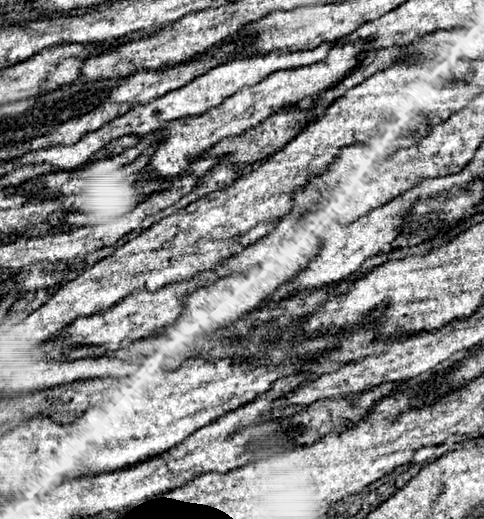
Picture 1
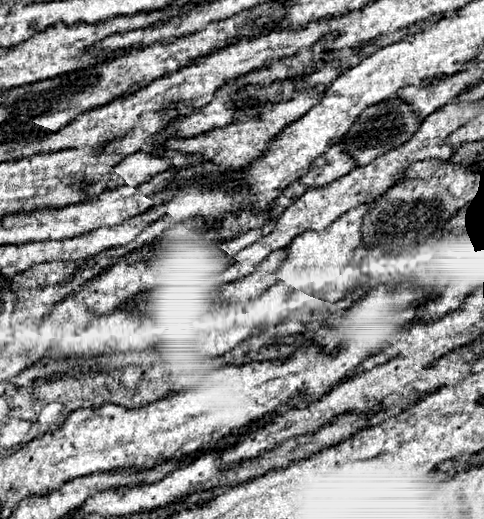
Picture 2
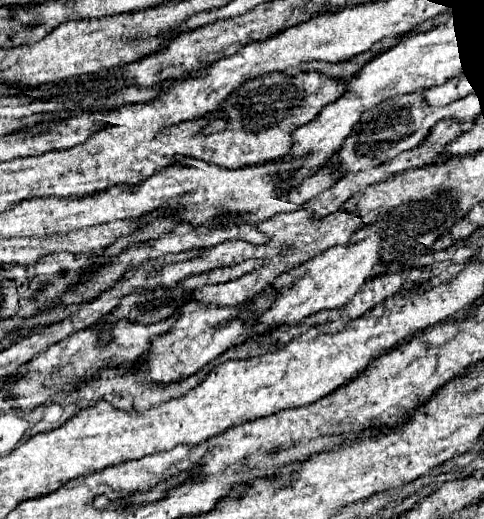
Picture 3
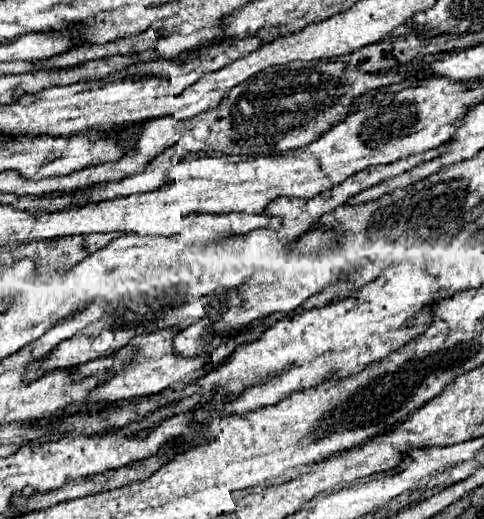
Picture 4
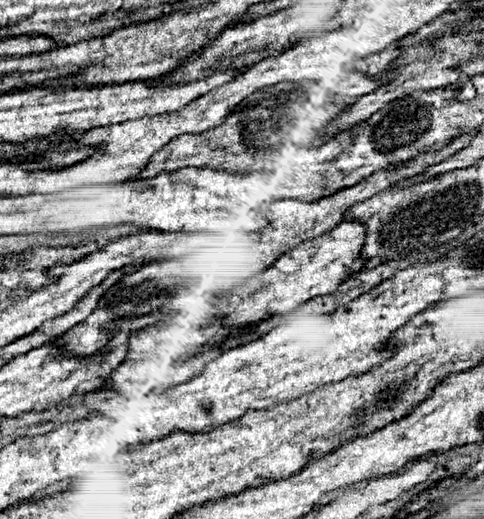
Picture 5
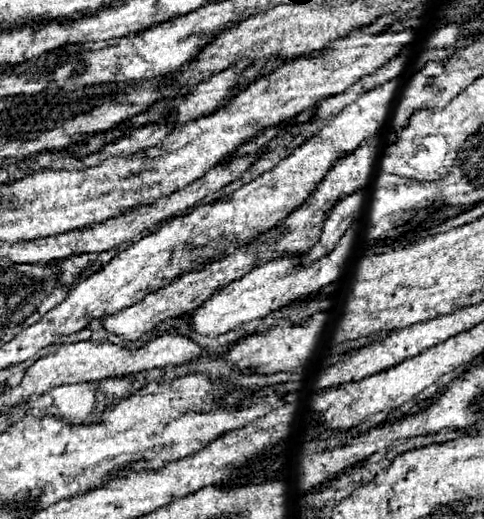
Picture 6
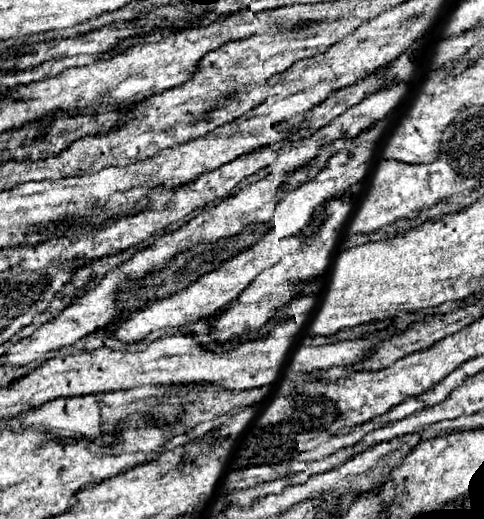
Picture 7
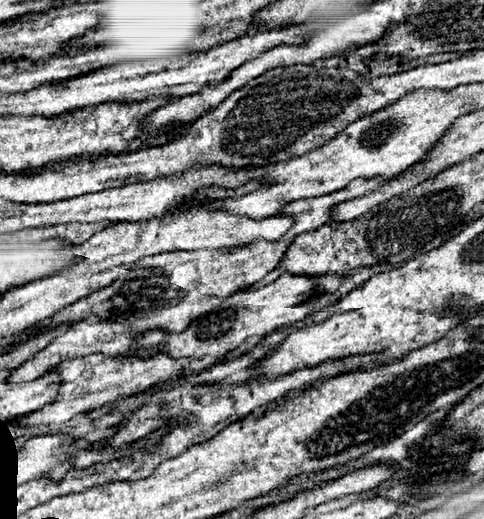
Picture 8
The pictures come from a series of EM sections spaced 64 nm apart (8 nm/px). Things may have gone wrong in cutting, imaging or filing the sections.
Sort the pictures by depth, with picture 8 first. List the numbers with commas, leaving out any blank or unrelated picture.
8, 4, 5, 3, 2, 1, 6, 7

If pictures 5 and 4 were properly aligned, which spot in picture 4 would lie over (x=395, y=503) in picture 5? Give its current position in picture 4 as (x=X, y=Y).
(x=394, y=499)

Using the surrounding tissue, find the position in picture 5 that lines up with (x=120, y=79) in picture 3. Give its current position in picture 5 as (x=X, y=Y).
(x=129, y=90)

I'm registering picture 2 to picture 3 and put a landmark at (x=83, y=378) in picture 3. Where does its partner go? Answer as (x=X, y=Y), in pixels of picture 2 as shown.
(x=88, y=379)

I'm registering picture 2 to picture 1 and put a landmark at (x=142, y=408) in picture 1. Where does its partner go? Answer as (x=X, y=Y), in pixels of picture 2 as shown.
(x=156, y=423)

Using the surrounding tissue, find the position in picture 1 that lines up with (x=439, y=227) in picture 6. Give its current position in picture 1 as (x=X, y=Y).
(x=460, y=224)

